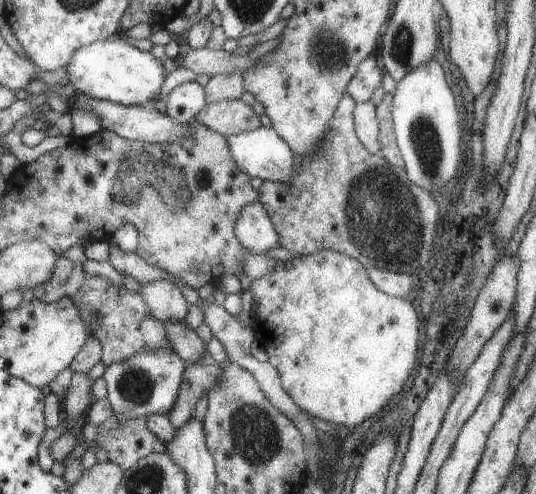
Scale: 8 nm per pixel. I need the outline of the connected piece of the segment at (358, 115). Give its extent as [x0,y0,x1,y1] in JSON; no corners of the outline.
[354,100,381,154]

